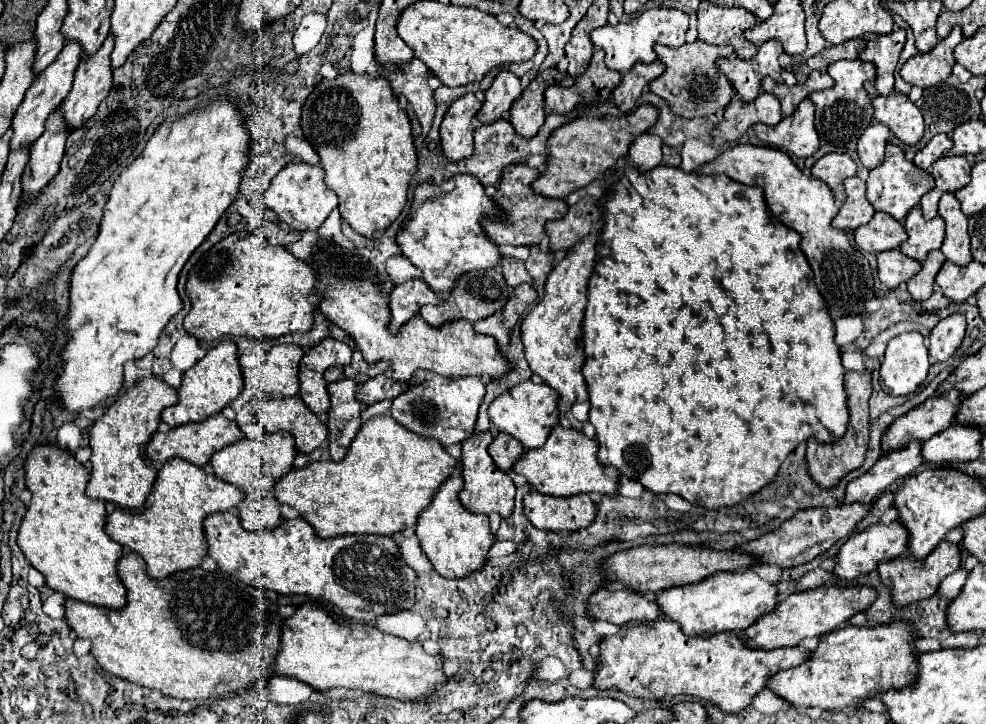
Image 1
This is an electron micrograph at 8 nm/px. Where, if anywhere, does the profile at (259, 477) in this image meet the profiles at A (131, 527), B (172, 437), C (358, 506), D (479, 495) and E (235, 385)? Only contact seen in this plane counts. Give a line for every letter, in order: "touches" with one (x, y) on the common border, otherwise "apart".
A: touches (232, 485)
B: touches (224, 447)
C: touches (274, 484)
D: apart
E: apart

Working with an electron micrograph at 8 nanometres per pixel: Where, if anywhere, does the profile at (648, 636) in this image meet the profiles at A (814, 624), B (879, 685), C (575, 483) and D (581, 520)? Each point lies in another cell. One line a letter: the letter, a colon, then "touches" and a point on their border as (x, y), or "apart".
A: touches (764, 649)
B: touches (786, 669)
C: apart
D: apart

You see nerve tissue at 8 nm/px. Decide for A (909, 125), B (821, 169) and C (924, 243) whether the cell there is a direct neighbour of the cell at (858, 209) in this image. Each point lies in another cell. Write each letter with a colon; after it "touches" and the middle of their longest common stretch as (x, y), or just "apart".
A: apart
B: touches (844, 188)
C: apart

